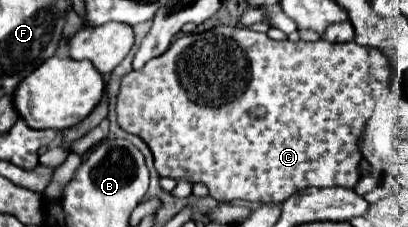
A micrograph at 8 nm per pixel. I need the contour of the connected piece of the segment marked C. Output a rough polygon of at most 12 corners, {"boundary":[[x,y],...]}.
{"boundary":[[178,37],[122,77],[160,177],[354,187],[392,79],[358,43]]}

